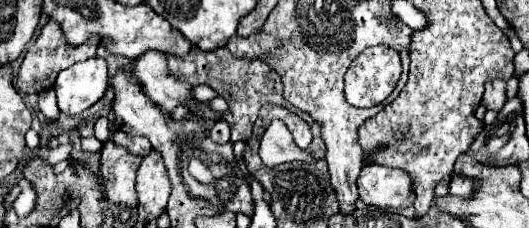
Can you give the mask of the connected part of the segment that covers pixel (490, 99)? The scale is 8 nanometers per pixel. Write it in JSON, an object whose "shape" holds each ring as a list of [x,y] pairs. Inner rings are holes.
{"shape":[[[494,79],[494,81],[486,83],[486,91],[484,91],[482,103],[486,105],[486,109],[500,111],[502,105],[506,103],[506,81]]]}

